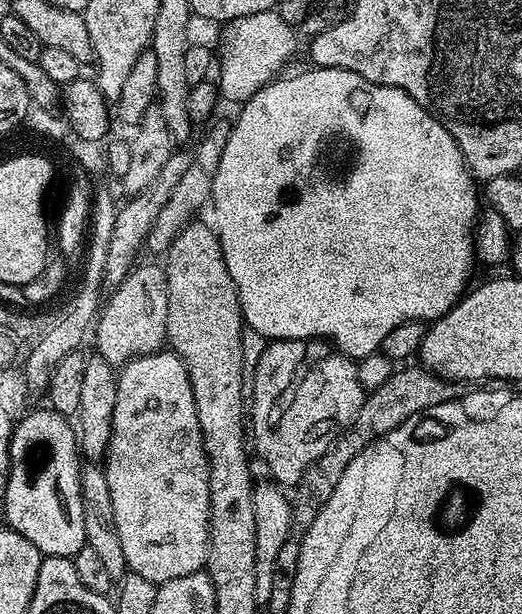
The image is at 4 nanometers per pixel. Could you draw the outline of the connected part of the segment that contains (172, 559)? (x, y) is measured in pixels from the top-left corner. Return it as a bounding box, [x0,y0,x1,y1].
[103,350,209,584]

